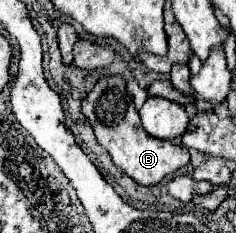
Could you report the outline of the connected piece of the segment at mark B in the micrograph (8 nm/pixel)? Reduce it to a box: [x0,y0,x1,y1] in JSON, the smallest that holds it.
[82,75,190,187]

